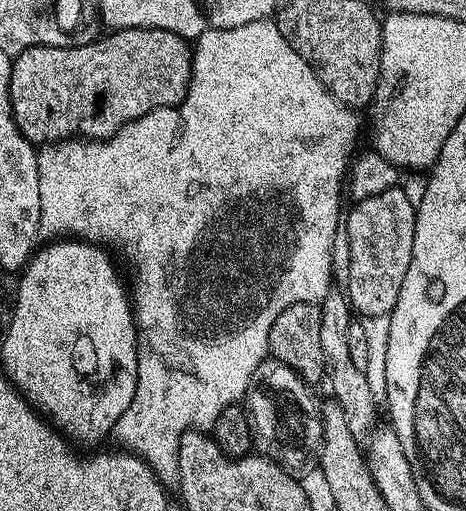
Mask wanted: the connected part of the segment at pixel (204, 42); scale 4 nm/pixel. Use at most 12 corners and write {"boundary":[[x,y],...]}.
{"boundary":[[271,17],[39,149],[132,269],[111,437],[165,484],[330,293],[360,122]]}

